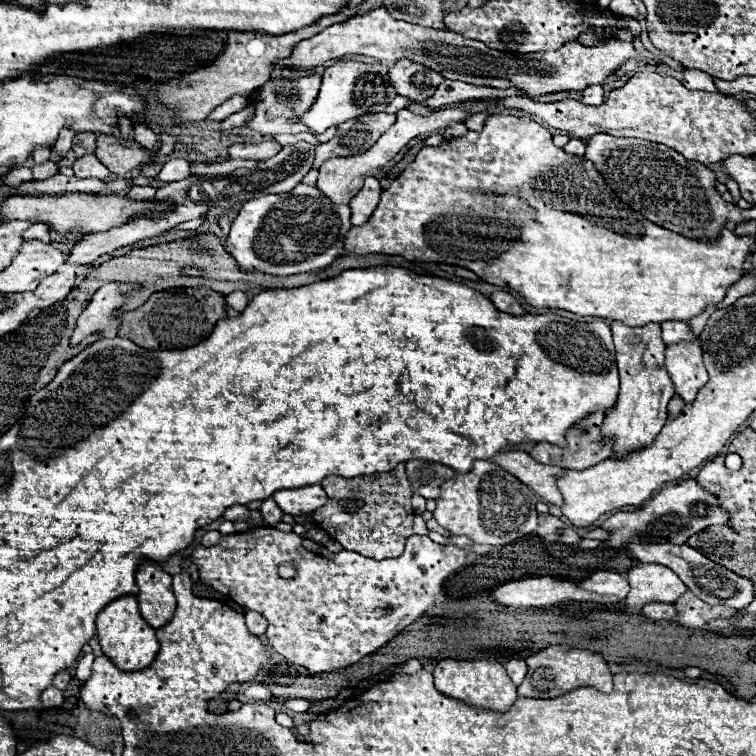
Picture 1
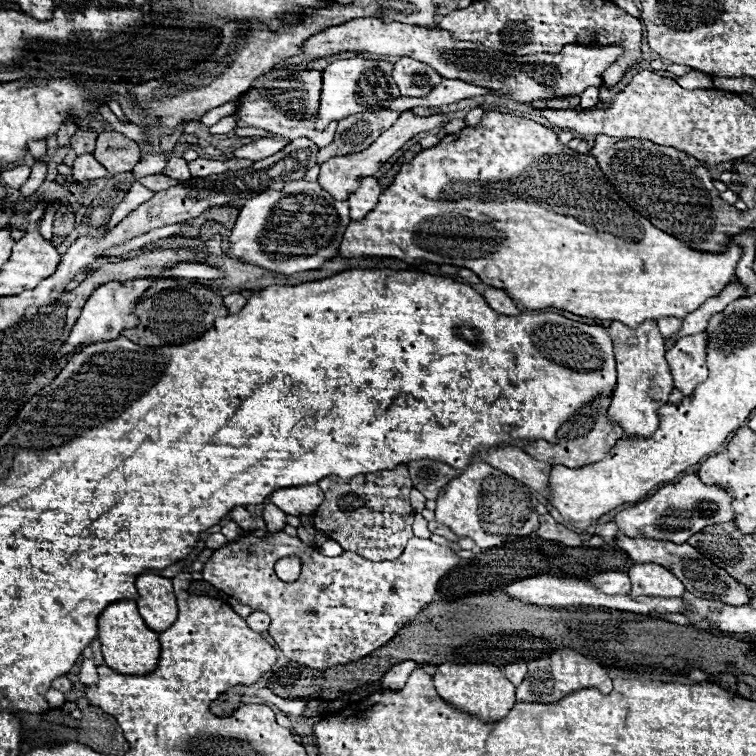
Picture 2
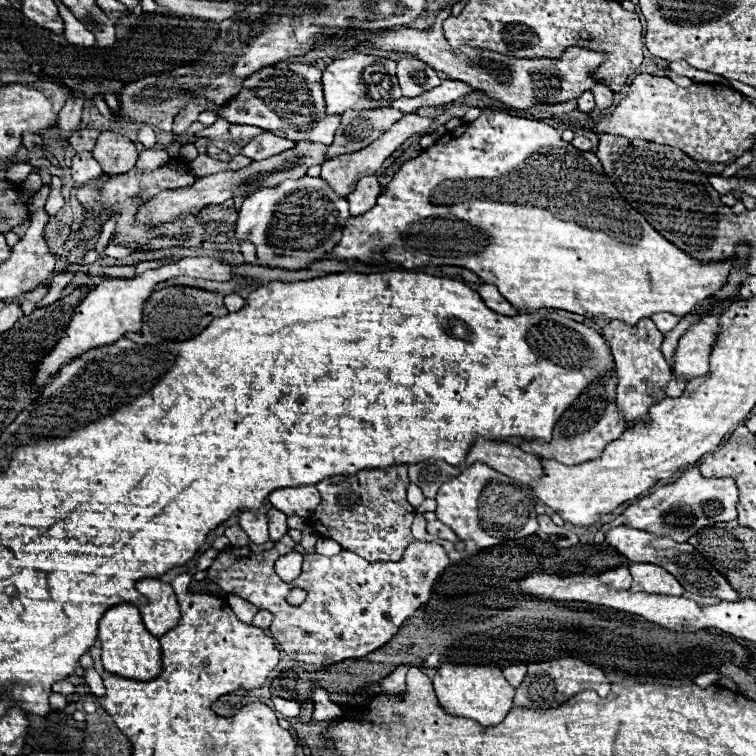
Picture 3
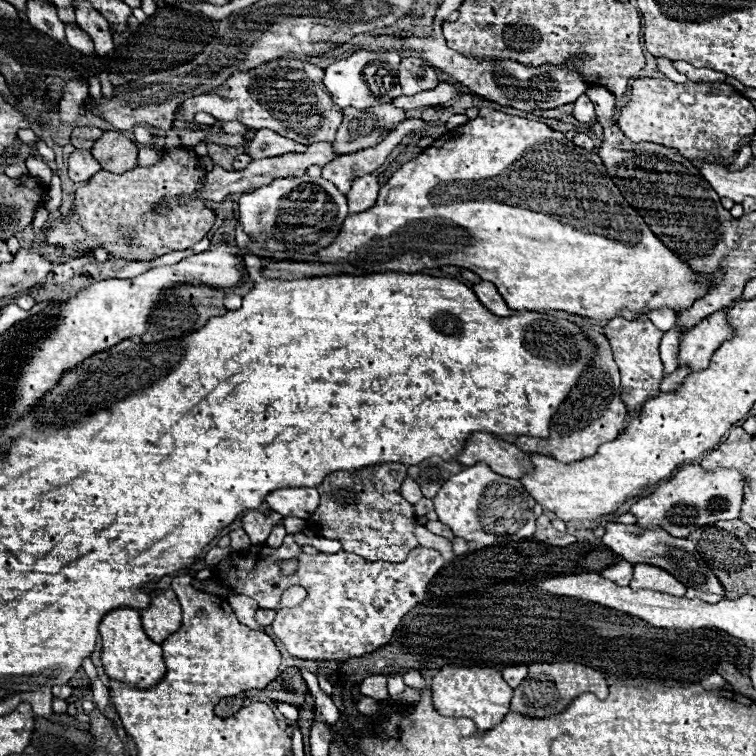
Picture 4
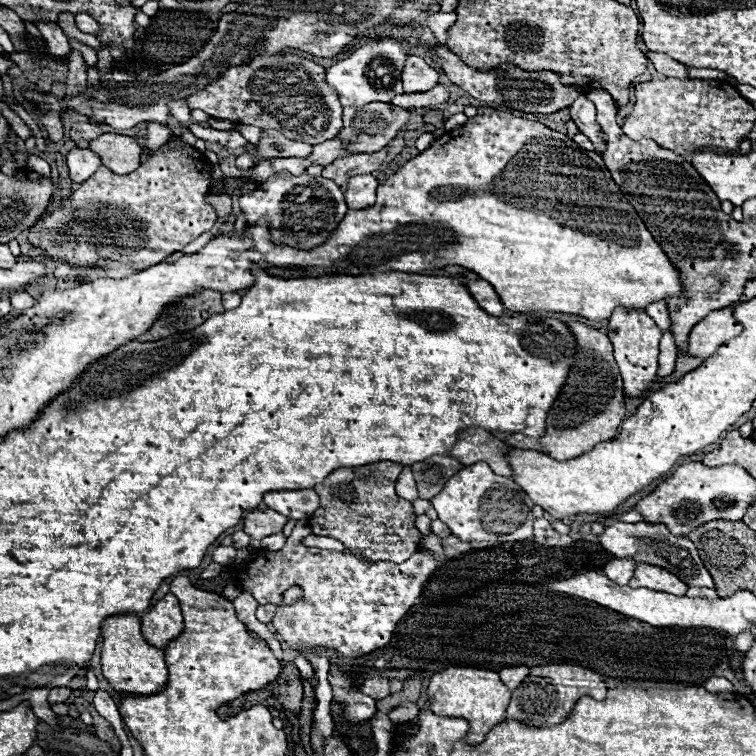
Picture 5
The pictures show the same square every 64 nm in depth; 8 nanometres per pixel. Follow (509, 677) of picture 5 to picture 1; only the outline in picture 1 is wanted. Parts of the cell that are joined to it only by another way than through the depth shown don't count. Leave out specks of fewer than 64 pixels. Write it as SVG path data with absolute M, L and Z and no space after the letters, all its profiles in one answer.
M510 660L506 664L506 672L512 678L512 682L518 686L526 676L526 662L524 660Z

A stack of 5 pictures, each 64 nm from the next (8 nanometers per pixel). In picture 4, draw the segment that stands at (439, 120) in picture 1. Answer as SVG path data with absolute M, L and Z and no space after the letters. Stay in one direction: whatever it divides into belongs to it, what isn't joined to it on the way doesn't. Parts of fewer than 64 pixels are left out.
M416 118L406 120L392 134L388 134L388 138L382 140L378 146L360 150L354 154L342 154L336 160L332 160L330 164L326 164L322 168L322 178L334 182L338 186L338 190L342 190L346 194L356 176L372 174L374 170L378 170L384 164L384 160L388 158L388 154L400 144L400 140L406 134L418 132L422 128L424 128L424 120L416 120Z

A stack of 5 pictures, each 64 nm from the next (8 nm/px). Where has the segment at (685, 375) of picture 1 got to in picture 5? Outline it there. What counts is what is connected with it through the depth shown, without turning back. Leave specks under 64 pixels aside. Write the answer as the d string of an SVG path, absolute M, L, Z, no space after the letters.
M733 307L712 310L702 322L698 322L688 336L690 356L708 358L718 346L742 332L740 322L733 316Z

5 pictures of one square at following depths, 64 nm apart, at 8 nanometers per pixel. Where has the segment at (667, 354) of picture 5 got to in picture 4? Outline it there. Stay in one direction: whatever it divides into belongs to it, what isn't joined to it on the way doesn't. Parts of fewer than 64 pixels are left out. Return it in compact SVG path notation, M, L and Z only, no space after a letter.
M680 328L668 330L660 342L660 358L664 364L664 374L672 374L678 368L678 344L680 344Z

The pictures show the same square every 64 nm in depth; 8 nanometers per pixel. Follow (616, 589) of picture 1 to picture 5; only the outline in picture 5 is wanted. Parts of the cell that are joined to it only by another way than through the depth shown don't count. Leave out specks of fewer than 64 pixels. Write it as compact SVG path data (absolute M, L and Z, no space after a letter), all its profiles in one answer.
M614 558L602 570L612 582L626 586L630 582L634 570L636 570L636 562L634 562L634 558Z

